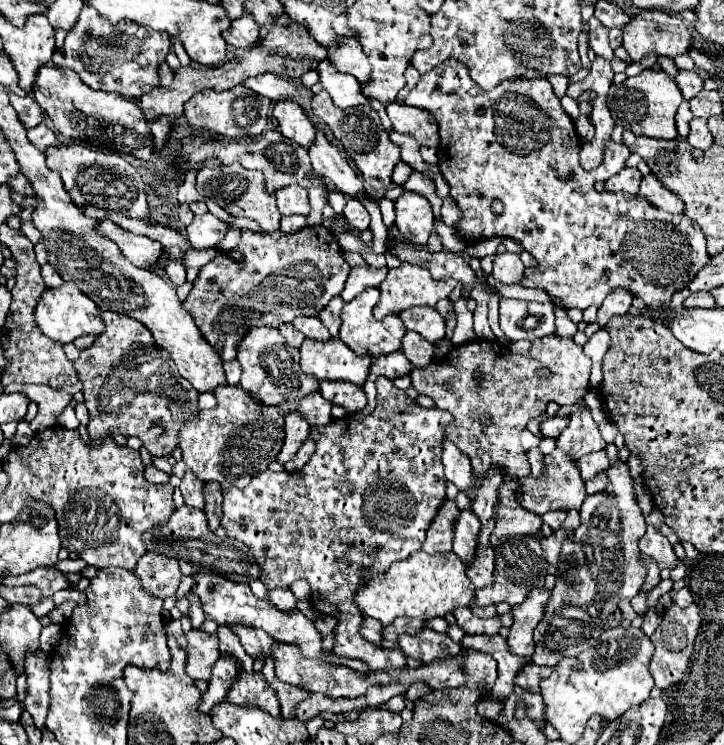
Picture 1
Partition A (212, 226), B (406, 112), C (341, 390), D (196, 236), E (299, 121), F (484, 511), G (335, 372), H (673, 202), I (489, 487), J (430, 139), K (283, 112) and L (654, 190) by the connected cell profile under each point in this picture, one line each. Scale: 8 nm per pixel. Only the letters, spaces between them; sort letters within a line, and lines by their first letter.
A D
B J
C
E K
F I
G
H L

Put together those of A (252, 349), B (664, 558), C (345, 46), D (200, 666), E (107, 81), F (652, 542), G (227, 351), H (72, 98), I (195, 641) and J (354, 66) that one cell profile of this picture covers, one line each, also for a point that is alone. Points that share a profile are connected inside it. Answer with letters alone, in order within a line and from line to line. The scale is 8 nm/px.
A
B F
C J
D I
E
G
H

